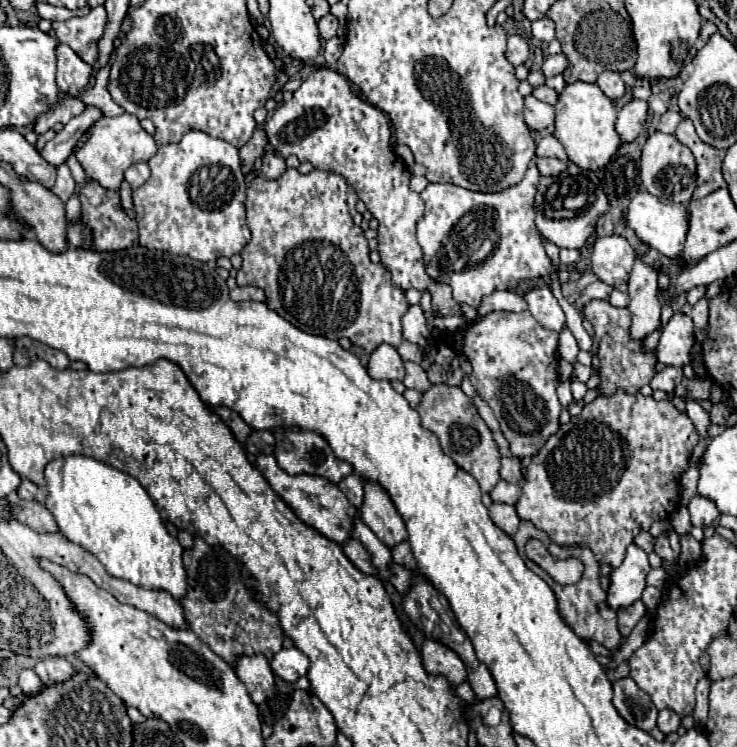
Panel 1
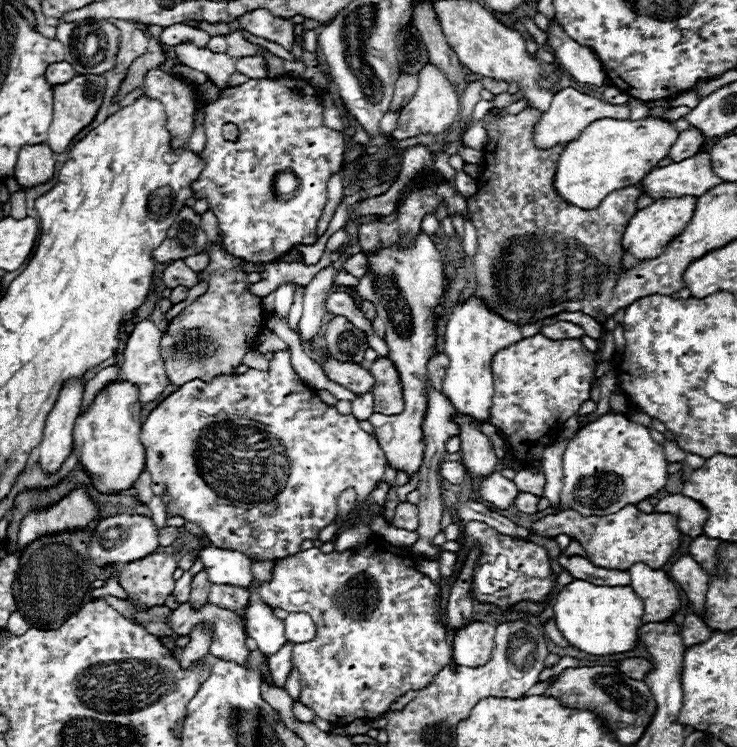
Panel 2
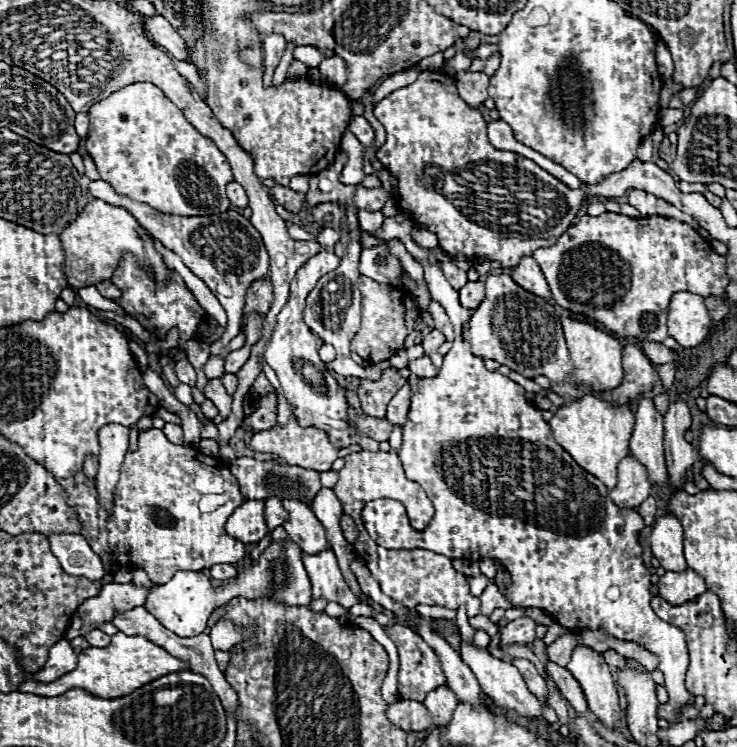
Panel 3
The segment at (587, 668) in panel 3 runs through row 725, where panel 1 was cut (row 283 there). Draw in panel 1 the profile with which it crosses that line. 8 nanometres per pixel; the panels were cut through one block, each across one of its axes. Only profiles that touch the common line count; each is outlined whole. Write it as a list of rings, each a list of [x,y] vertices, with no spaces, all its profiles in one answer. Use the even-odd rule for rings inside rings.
[[[604,236],[594,242],[592,272],[608,286],[628,282],[634,260],[636,252],[622,236]]]

